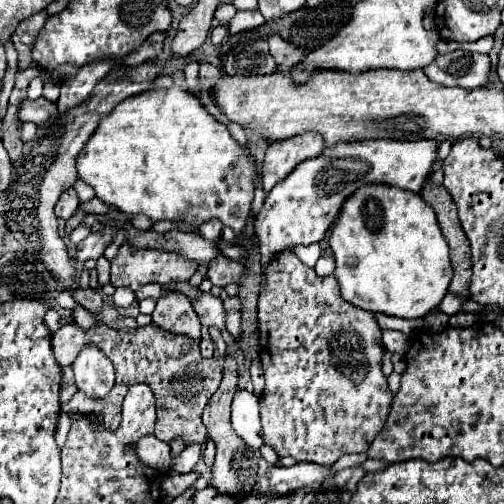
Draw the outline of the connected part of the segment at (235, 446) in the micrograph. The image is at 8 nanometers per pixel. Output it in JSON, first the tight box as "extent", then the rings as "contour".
{"extent":[203,357,257,499],"contour":[[[225,357],[223,381],[203,411],[203,425],[209,431],[209,439],[213,439],[217,445],[217,455],[215,455],[213,473],[211,473],[211,485],[215,489],[219,489],[221,493],[233,493],[235,497],[241,499],[245,495],[245,491],[249,487],[253,487],[257,481],[257,459],[251,453],[251,449],[245,445],[245,441],[241,437],[237,437],[237,433],[233,431],[233,425],[231,425],[231,403],[239,389],[237,381],[239,381],[237,361],[233,357]]]}

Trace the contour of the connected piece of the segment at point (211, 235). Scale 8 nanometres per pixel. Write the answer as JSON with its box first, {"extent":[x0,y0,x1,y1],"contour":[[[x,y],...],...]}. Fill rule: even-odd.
{"extent":[199,219,221,241],"contour":[[[209,219],[209,221],[205,221],[201,227],[199,227],[199,233],[205,237],[205,239],[209,239],[209,241],[219,241],[219,235],[221,235],[221,221],[219,219]]]}

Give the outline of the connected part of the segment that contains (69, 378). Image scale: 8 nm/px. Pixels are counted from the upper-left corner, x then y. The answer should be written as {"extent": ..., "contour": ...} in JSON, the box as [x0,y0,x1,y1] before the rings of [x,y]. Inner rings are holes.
{"extent":[61,367,77,403],"contour":[[[63,367],[63,381],[61,381],[61,403],[71,401],[71,397],[75,395],[77,385],[73,381],[73,371],[69,367]]]}

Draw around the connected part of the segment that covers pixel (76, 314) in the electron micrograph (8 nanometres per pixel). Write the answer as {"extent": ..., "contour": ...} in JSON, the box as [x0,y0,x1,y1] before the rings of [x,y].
{"extent":[73,304,100,330],"contour":[[[77,304],[73,311],[73,317],[74,322],[85,330],[100,322],[93,314],[89,313],[89,311],[83,309],[83,307]]]}

